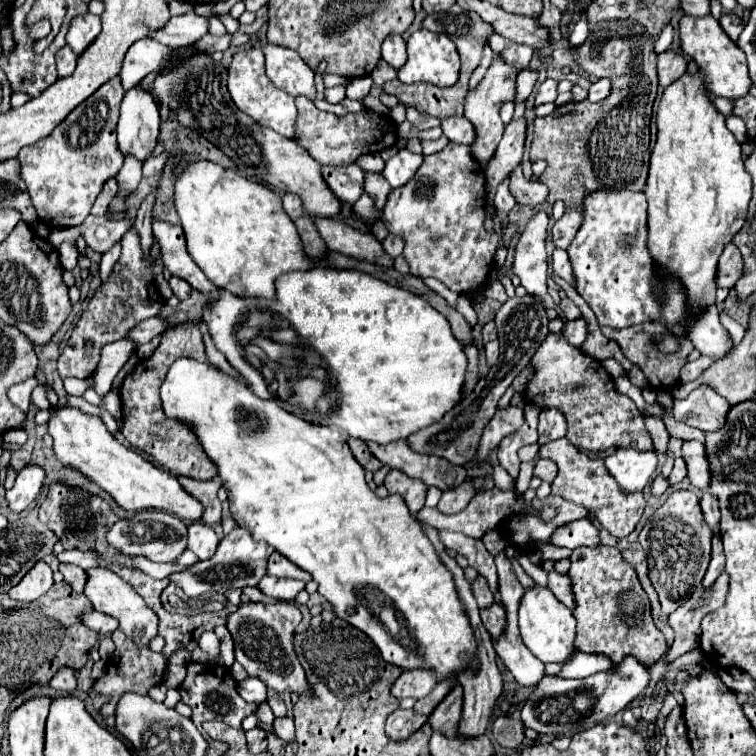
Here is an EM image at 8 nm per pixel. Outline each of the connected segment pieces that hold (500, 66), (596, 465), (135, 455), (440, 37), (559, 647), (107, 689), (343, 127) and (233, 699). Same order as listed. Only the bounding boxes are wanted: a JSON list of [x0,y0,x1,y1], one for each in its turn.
[[464,56,516,164],[538,438,646,538],[48,406,202,520],[398,28,460,88],[518,584,576,664],[92,630,166,718],[296,96,397,164],[180,664,258,728]]

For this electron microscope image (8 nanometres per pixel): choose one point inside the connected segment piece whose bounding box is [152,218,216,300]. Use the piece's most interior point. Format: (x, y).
(173, 253)

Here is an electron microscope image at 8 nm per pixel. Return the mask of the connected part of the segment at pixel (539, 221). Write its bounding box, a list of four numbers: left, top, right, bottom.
[512,212,556,308]

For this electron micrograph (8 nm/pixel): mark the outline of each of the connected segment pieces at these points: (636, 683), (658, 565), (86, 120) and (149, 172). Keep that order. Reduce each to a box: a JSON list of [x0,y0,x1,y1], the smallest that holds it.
[[520,656,650,734],[640,490,712,614],[16,76,124,228],[142,152,166,178]]

